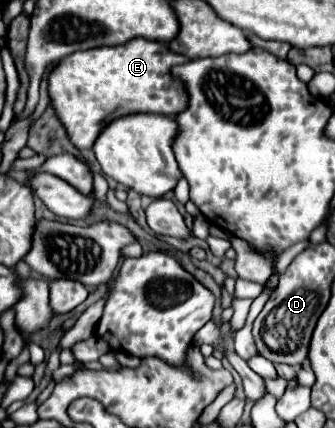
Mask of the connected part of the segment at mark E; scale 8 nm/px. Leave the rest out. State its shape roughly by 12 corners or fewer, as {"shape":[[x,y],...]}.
{"shape":[[145,38],[73,52],[47,76],[71,144],[135,112],[173,116],[187,58]]}

